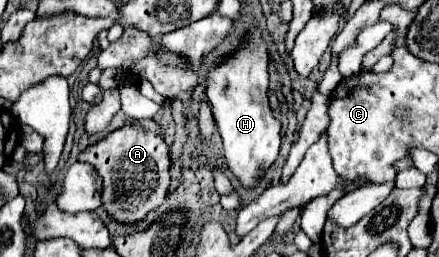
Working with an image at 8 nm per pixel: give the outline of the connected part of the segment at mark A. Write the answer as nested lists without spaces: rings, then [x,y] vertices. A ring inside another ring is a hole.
[[[122,127],[118,131],[108,133],[98,143],[86,147],[78,161],[90,163],[98,175],[102,177],[102,209],[122,223],[134,223],[144,219],[144,215],[158,207],[170,185],[168,165],[170,165],[170,153],[166,141],[156,133],[146,133],[142,127]],[[120,171],[128,177],[120,177]]]

